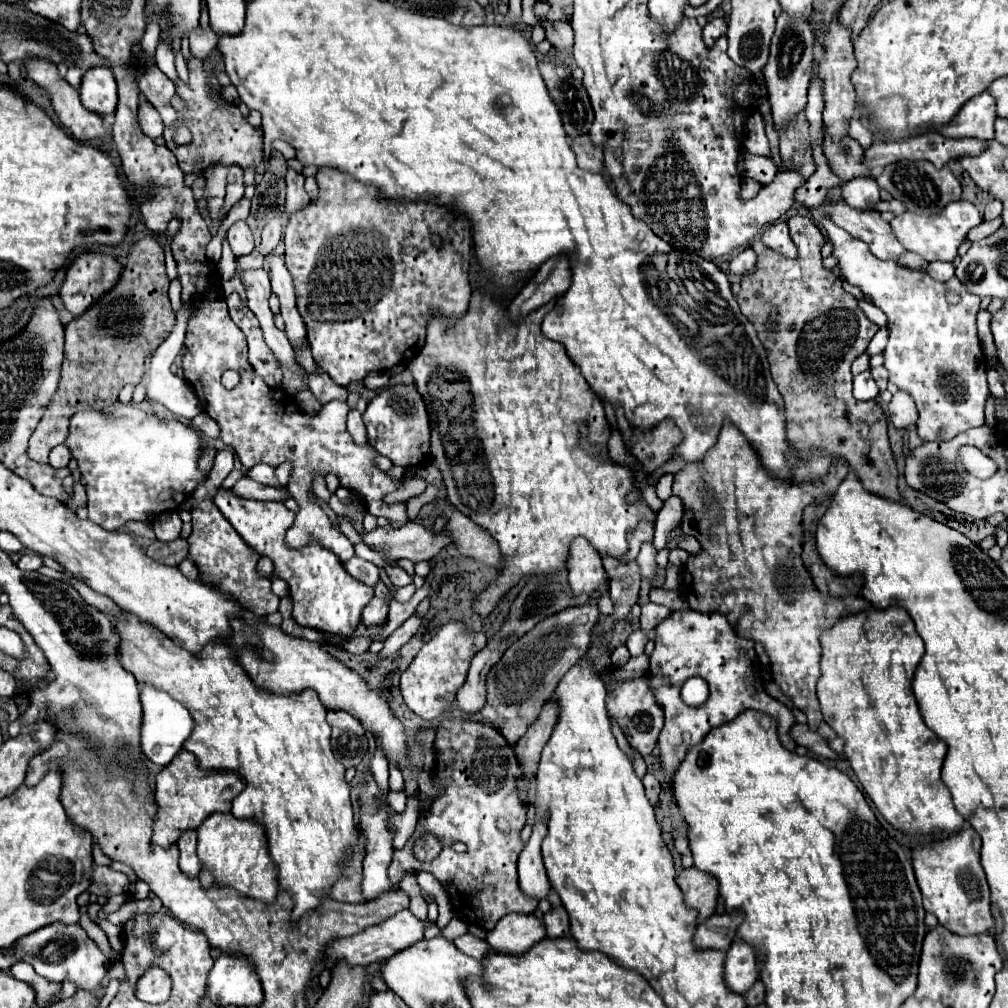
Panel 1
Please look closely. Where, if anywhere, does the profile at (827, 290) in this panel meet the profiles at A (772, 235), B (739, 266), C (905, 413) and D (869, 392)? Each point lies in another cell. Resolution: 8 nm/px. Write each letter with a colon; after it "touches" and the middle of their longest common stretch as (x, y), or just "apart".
A: touches (792, 244)
B: touches (752, 269)
C: touches (887, 416)
D: touches (854, 395)

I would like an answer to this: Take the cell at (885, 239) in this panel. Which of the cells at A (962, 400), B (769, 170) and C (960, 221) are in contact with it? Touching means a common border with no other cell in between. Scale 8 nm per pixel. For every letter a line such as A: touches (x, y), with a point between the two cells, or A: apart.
A: touches (855, 237)
B: apart
C: touches (896, 237)

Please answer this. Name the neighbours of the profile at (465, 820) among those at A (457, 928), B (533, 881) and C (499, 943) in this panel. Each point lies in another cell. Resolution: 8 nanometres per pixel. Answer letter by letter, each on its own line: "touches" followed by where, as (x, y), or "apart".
A: touches (462, 918)
B: touches (518, 877)
C: touches (506, 915)

